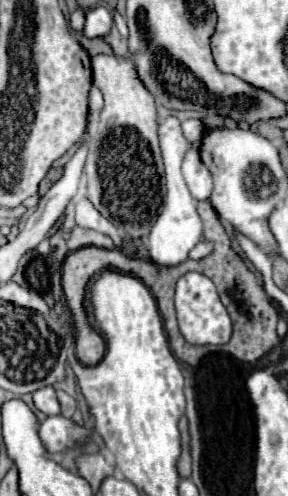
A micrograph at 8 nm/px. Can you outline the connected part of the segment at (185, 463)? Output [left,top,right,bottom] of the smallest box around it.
[178,432,192,478]

